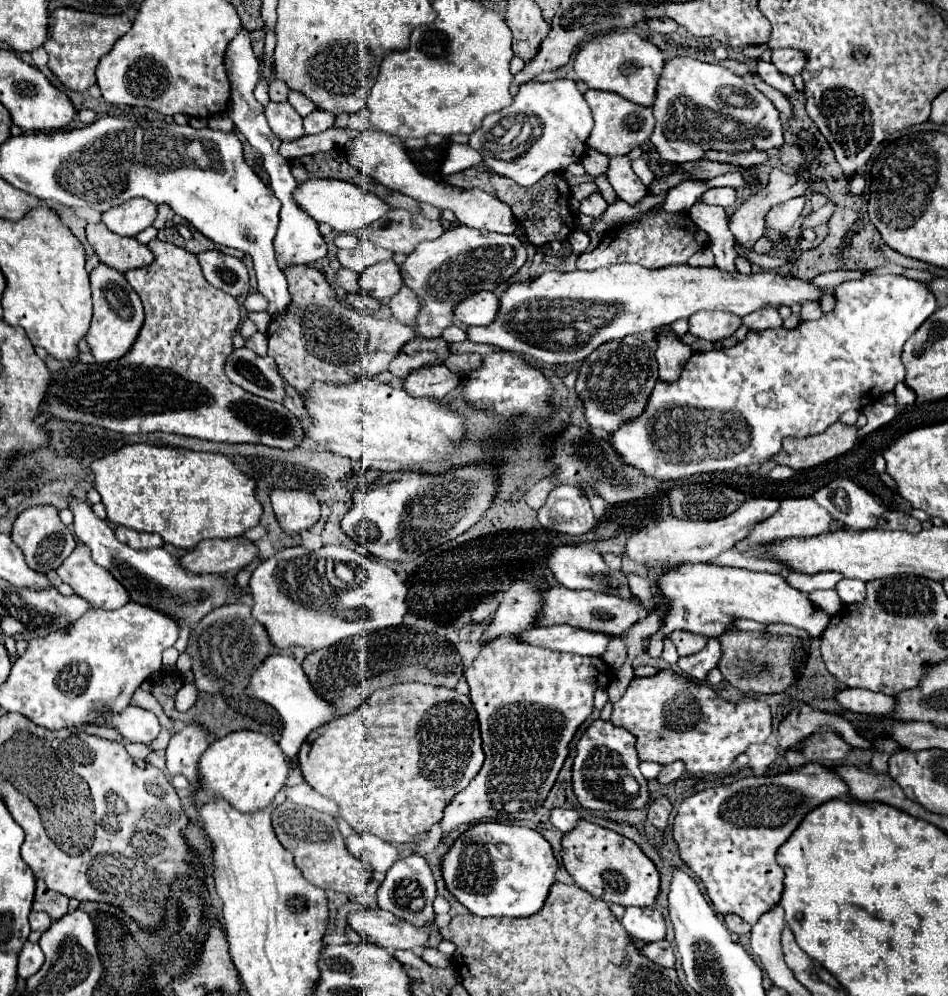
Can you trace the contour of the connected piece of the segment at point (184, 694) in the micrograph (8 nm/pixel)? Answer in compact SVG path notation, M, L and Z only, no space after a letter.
M190 682L190 684L184 684L180 690L178 690L178 694L176 694L176 708L180 710L180 712L188 712L190 708L192 708L192 704L196 702L196 698L198 698L198 690L196 690L196 686Z

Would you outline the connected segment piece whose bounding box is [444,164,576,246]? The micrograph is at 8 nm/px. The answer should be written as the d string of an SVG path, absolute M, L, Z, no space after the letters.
M478 164L464 172L450 174L444 180L446 180L446 184L458 186L462 190L468 190L468 188L486 190L486 192L494 194L498 200L510 204L514 218L524 228L528 242L534 246L542 246L542 244L554 242L554 240L562 242L568 238L568 234L576 226L576 218L572 216L572 210L568 208L568 184L560 174L546 174L538 184L534 184L534 188L522 188L522 186L514 184L512 180L498 176L496 172L490 172L490 168L486 168L484 164Z

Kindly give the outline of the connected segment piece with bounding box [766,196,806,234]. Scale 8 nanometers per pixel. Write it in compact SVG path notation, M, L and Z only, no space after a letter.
M802 196L802 198L792 198L784 204L774 206L766 216L766 228L774 228L782 234L788 234L796 222L796 218L800 216L804 204L806 204L806 198Z

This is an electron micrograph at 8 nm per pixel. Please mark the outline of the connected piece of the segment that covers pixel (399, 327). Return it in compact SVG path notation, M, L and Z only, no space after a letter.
M294 266L286 268L288 278L288 290L292 294L292 304L288 312L282 318L274 318L268 328L268 356L272 356L278 364L280 374L286 378L286 382L298 392L298 396L304 400L304 392L312 388L314 382L328 382L328 384L350 384L358 378L372 378L376 374L382 374L388 370L388 364L394 360L394 354L400 352L400 348L416 338L416 324L402 324L398 320L376 320L366 314L358 314L352 308L342 306L328 286L322 272L318 272L312 266Z

